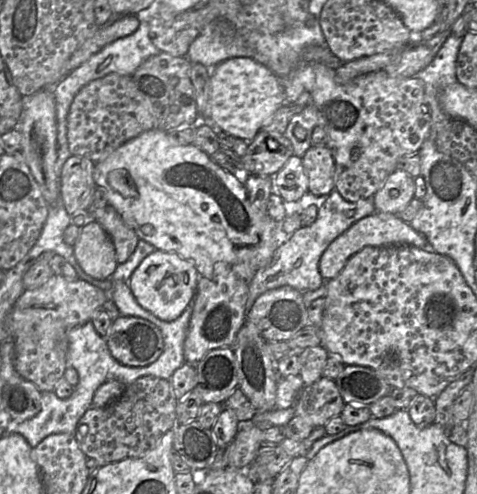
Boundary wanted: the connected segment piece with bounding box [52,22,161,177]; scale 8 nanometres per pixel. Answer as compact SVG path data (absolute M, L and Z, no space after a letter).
M141 22L138 29L133 34L119 38L106 45L102 50L94 54L89 60L52 87L56 102L57 120L57 161L55 164L55 171L59 177L65 161L72 155L69 151L67 139L67 116L74 97L84 86L108 74L117 73L132 77L143 61L153 55L159 54L161 51L150 39L149 26L150 23Z

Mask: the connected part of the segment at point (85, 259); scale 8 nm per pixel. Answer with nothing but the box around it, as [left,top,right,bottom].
[74,221,118,280]

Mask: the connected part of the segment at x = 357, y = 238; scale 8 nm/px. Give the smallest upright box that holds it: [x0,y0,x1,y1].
[319,213,429,281]

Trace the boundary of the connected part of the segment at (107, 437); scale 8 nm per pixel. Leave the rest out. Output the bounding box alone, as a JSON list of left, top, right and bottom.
[74,376,178,467]

